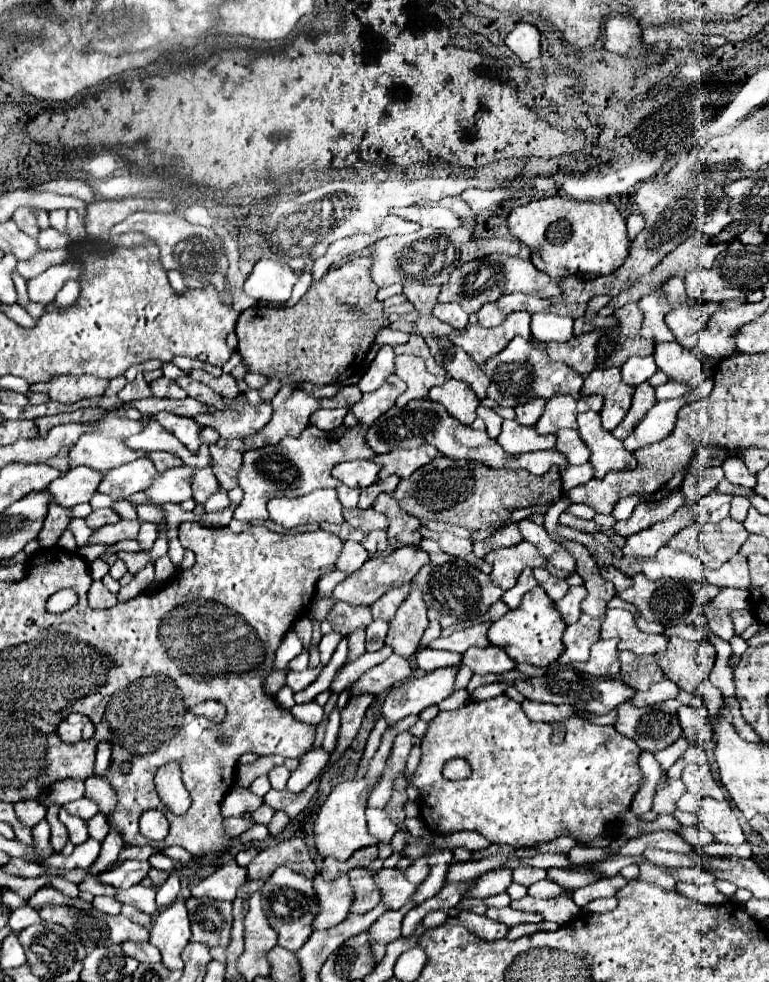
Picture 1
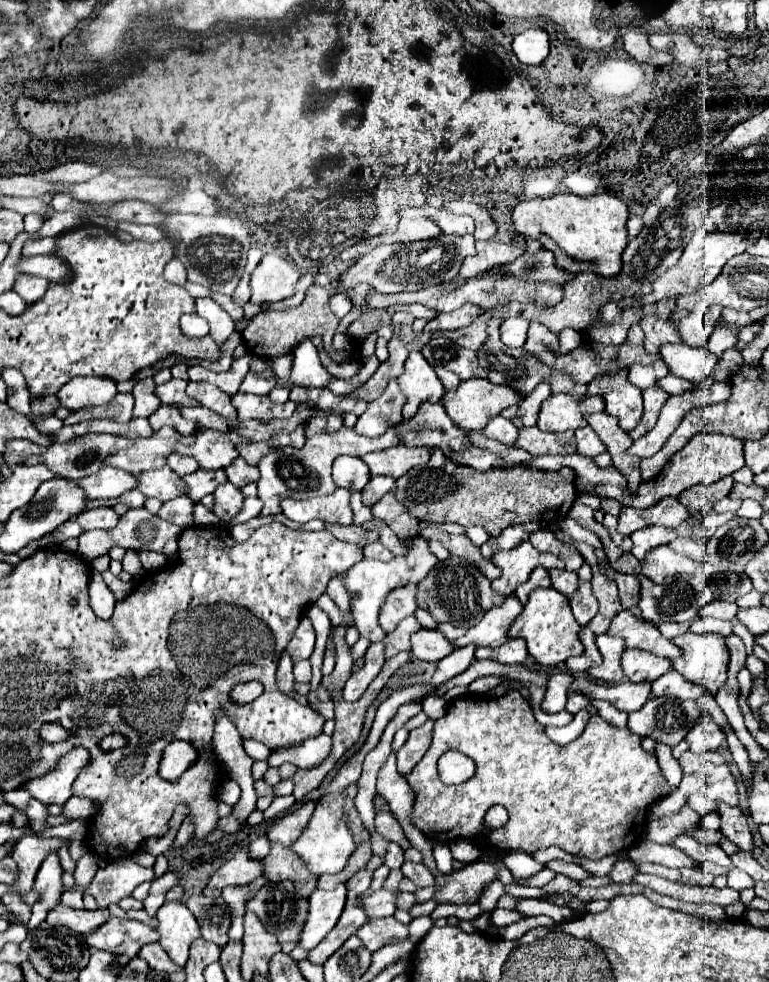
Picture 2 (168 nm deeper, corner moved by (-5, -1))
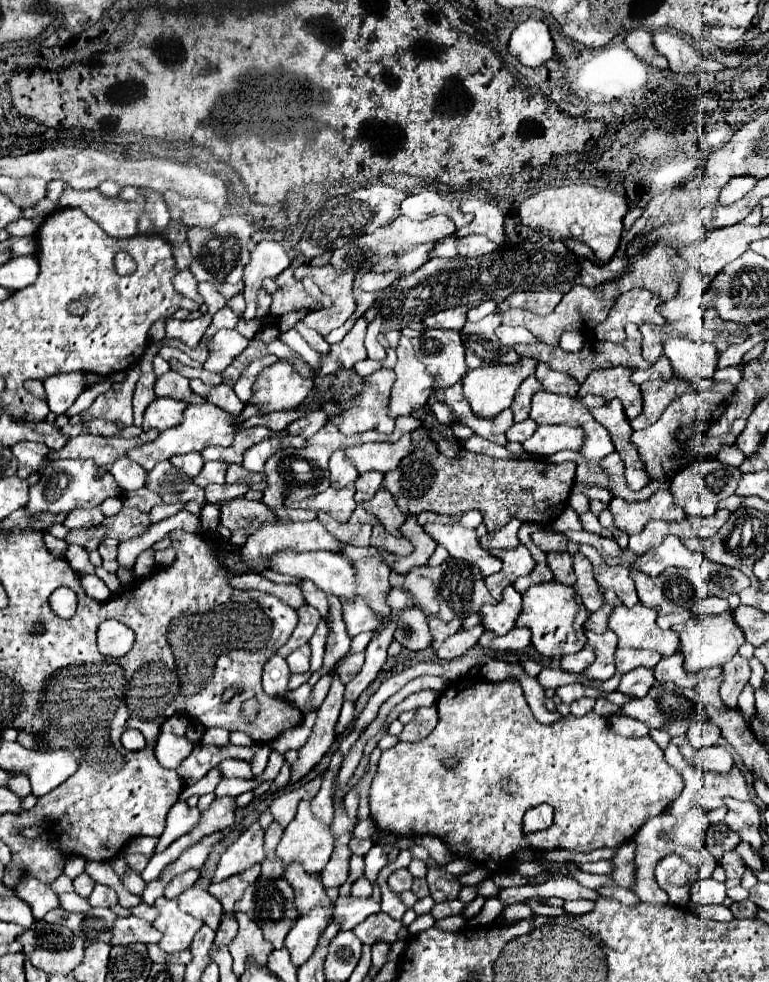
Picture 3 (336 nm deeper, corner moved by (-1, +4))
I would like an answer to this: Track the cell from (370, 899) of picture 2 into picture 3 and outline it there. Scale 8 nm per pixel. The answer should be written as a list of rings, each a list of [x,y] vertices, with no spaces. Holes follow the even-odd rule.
[[[346,895],[346,897],[338,897],[336,901],[334,919],[342,921],[342,931],[348,931],[378,911],[380,911],[380,901],[376,901],[374,897],[358,899],[354,895]]]

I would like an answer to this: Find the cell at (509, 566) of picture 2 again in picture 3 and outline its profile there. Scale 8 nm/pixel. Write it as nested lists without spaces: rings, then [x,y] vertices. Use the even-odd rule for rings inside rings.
[[[518,545],[516,549],[510,549],[510,551],[492,549],[490,553],[504,563],[504,567],[496,575],[490,575],[490,577],[484,579],[488,591],[500,601],[502,599],[502,589],[512,585],[518,577],[528,575],[534,569],[536,561],[534,561],[534,557],[530,555],[530,551],[524,545]]]

